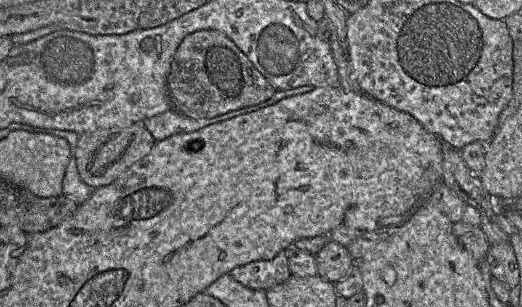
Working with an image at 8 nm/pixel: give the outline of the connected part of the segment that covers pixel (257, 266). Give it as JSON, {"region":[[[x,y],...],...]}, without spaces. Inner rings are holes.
{"region":[[[281,251],[271,260],[254,261],[236,267],[230,274],[245,287],[267,291],[291,276],[287,251]]]}

